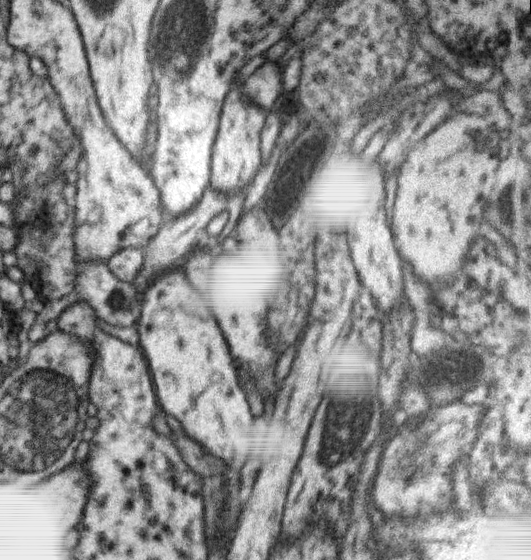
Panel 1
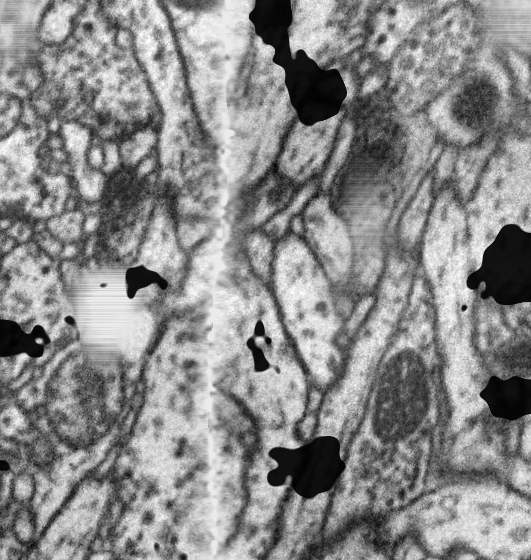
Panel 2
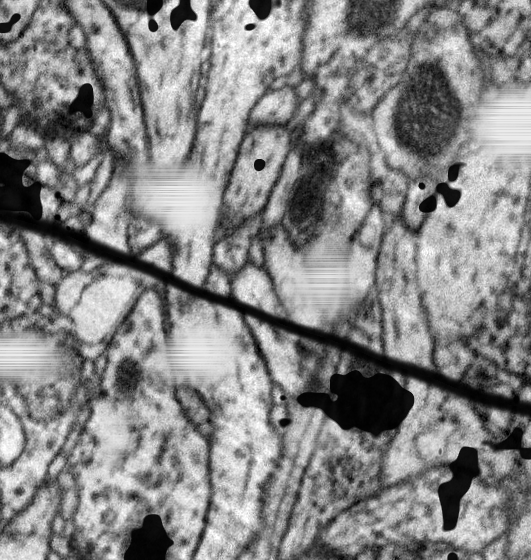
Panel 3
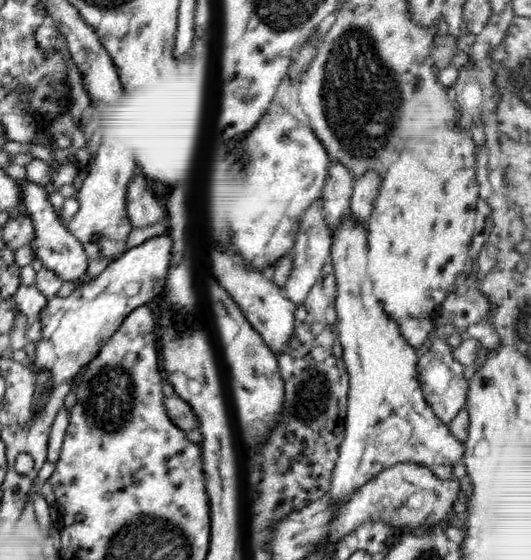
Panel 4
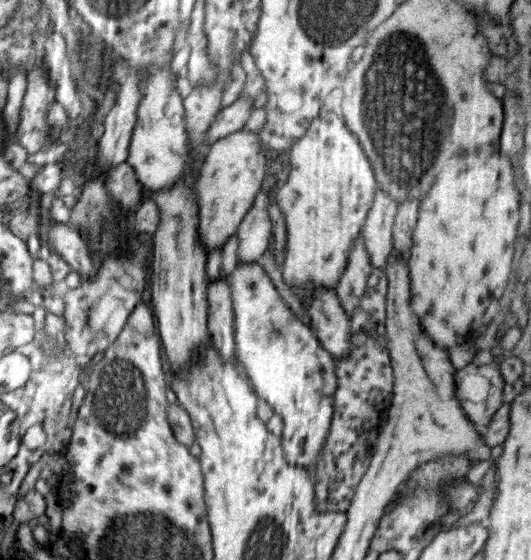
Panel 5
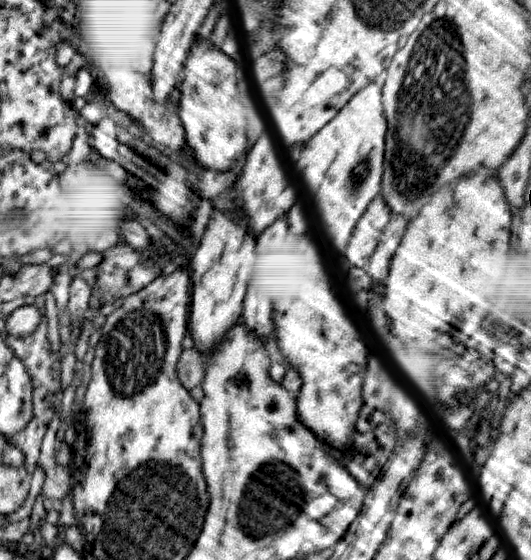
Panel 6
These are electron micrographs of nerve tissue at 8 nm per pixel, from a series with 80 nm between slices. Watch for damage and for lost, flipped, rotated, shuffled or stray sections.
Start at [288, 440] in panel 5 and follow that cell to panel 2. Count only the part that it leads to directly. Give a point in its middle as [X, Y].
[305, 297]

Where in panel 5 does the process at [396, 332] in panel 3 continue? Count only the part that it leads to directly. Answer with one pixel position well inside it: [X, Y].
[425, 424]

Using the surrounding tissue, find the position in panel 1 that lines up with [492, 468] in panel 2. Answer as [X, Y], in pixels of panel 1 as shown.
[442, 482]

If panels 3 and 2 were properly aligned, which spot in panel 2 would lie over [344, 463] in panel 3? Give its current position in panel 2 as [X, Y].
[379, 468]

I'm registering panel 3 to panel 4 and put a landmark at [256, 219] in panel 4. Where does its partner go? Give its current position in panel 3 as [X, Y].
[321, 238]

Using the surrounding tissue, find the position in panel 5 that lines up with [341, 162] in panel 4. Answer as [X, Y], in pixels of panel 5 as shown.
[382, 175]

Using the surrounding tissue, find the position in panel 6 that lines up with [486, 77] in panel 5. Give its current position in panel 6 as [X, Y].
[511, 77]

